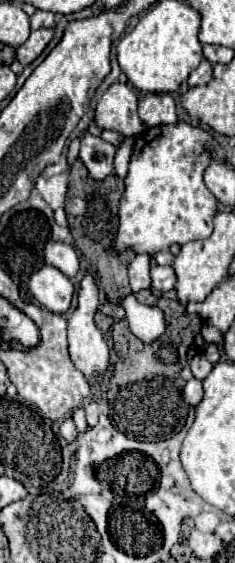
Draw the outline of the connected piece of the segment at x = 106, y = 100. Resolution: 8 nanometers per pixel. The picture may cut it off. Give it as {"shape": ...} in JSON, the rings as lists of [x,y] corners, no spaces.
{"shape":[[[112,84],[96,104],[96,126],[100,130],[116,130],[128,137],[140,136],[146,126],[140,122],[136,106],[138,98],[132,86]]]}

